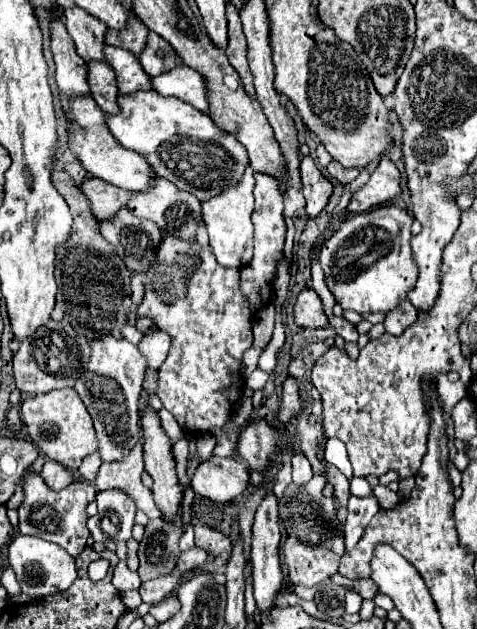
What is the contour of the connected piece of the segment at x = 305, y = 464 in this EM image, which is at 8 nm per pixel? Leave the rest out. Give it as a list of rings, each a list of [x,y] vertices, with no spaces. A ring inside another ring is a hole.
[[[301,452],[293,454],[293,482],[295,484],[305,484],[307,480],[311,480],[313,470],[309,460],[305,460],[305,456],[301,456]]]

